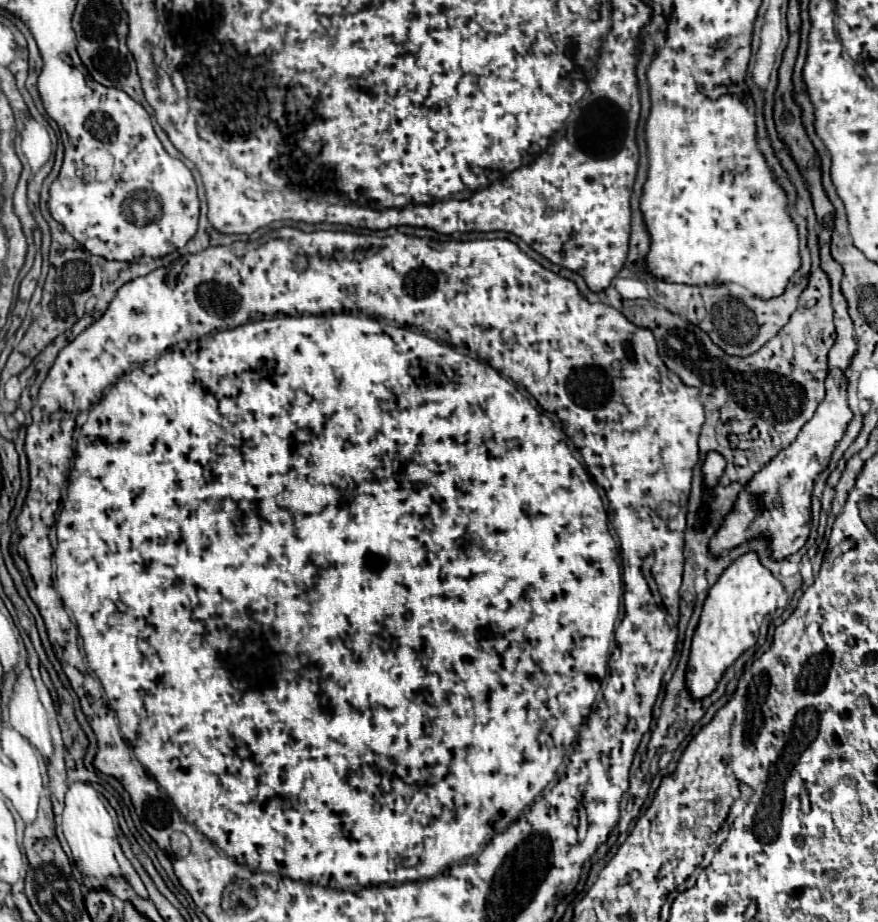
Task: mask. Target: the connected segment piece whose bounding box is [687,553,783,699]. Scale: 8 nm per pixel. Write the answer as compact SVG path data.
M745 553L731 563L717 583L709 589L701 611L701 623L695 629L691 655L687 663L687 691L693 699L703 699L715 691L725 669L737 661L741 653L757 643L759 627L765 615L775 613L777 597L783 593L783 585L759 563L757 553Z

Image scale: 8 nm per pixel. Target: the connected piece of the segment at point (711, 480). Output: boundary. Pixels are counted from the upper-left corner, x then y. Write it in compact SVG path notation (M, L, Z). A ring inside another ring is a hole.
M709 453L705 463L703 463L705 487L715 487L719 477L723 475L723 469L725 469L725 459L719 453Z

